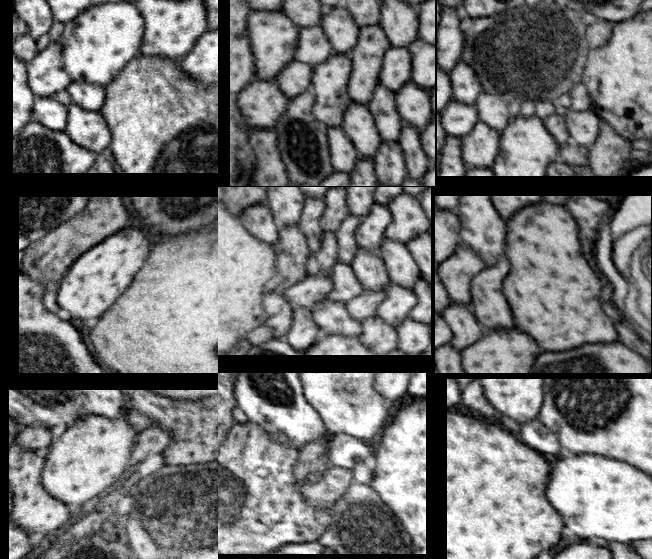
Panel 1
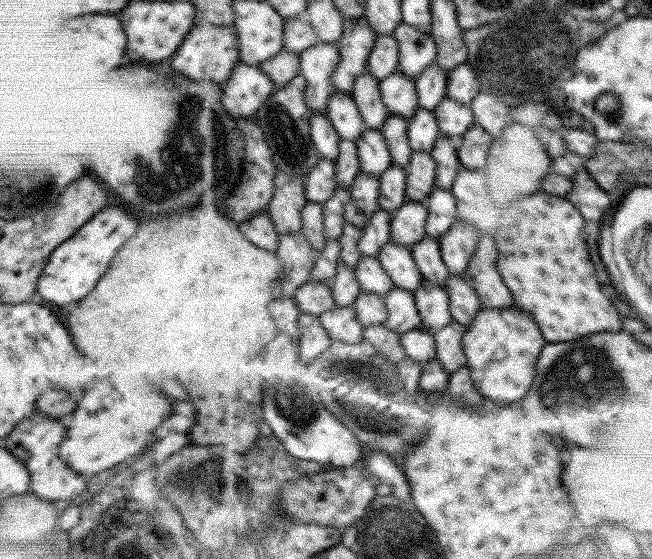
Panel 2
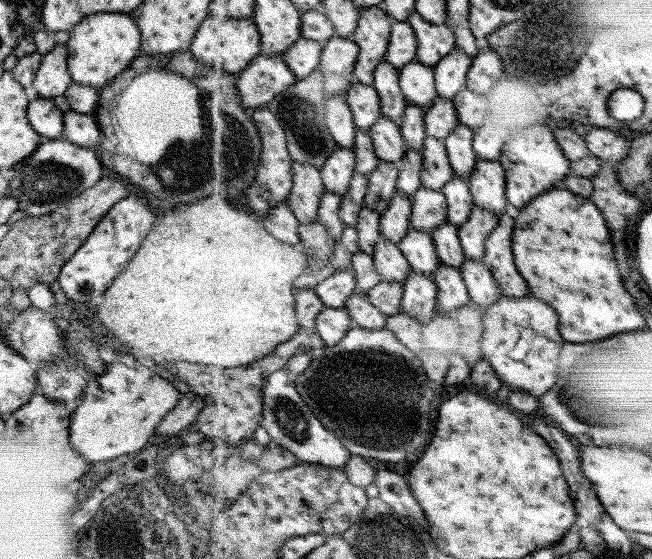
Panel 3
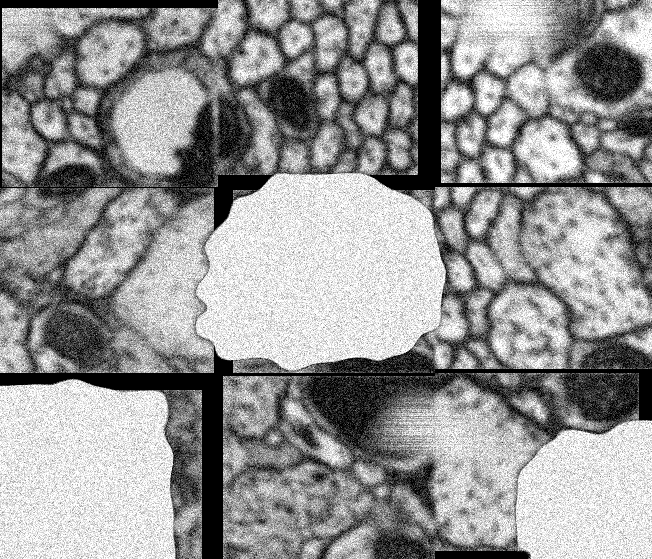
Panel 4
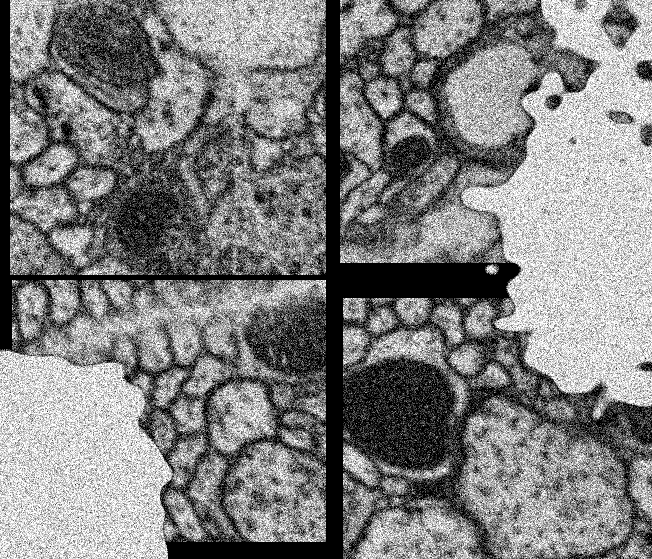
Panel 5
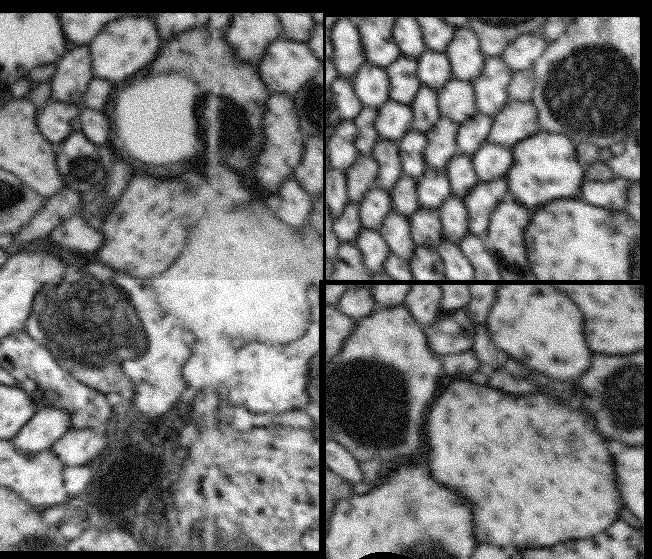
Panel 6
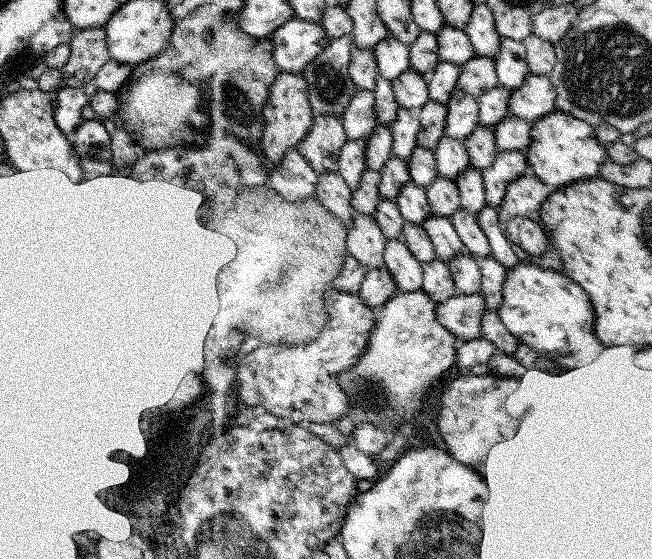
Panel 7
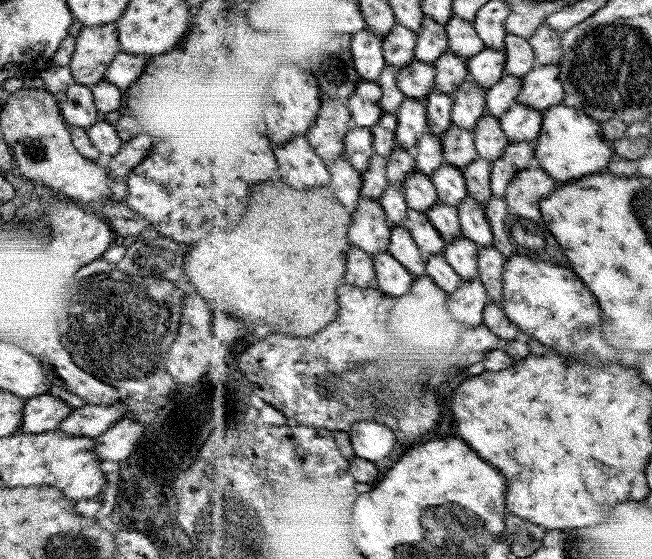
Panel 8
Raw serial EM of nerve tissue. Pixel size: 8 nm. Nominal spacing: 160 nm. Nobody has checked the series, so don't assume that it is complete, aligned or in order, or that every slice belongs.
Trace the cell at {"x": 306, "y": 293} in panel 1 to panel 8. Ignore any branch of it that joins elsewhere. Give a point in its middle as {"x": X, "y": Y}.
{"x": 371, "y": 230}

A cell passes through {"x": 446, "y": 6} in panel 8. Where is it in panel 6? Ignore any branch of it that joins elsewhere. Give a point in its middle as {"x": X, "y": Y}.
{"x": 408, "y": 33}

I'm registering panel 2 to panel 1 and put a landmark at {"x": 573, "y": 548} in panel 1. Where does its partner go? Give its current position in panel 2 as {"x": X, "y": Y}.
{"x": 572, "y": 542}

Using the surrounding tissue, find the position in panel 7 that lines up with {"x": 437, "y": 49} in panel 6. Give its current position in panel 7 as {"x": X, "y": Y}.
{"x": 450, "y": 32}

